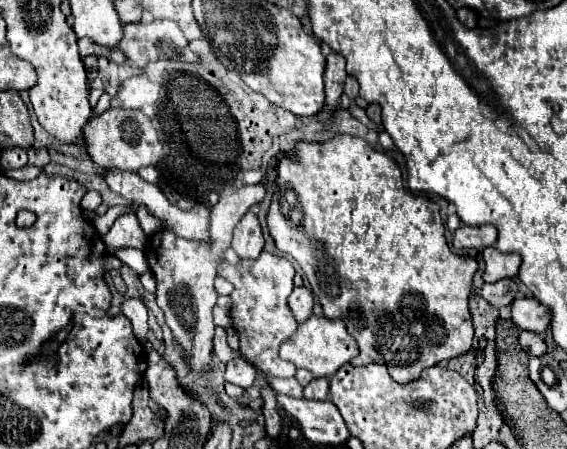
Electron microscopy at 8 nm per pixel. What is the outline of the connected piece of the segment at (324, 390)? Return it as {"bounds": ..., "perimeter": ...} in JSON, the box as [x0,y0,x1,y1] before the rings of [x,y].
{"bounds":[304,379,330,401],"perimeter":[[[312,379],[312,381],[304,387],[304,397],[306,397],[306,399],[324,401],[324,399],[328,399],[328,391],[330,391],[328,379]]]}

